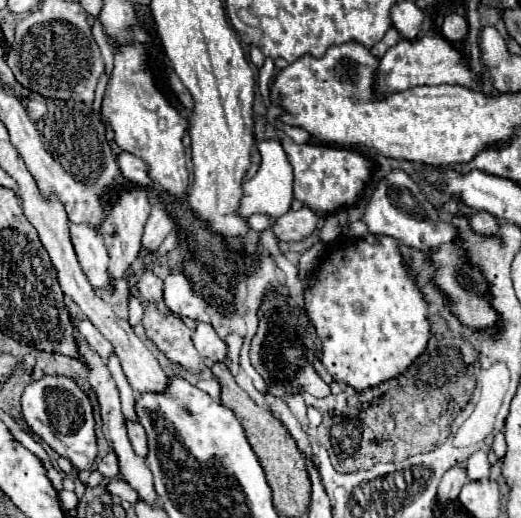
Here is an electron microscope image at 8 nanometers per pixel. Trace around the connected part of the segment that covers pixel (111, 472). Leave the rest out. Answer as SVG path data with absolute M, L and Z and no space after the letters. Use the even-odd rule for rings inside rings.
M114 452L106 454L106 456L100 460L98 472L100 472L104 478L116 478L116 476L118 476L118 472L120 472L120 470L118 470L118 458L116 458Z

